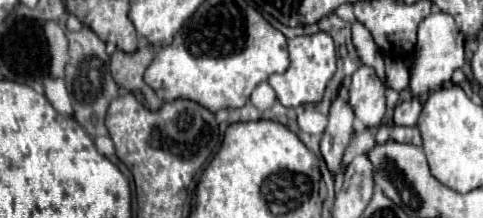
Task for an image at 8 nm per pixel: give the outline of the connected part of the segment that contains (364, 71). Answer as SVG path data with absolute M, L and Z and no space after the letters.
M360 66L350 82L350 106L356 118L366 128L378 128L382 124L386 102L384 84L372 66Z

